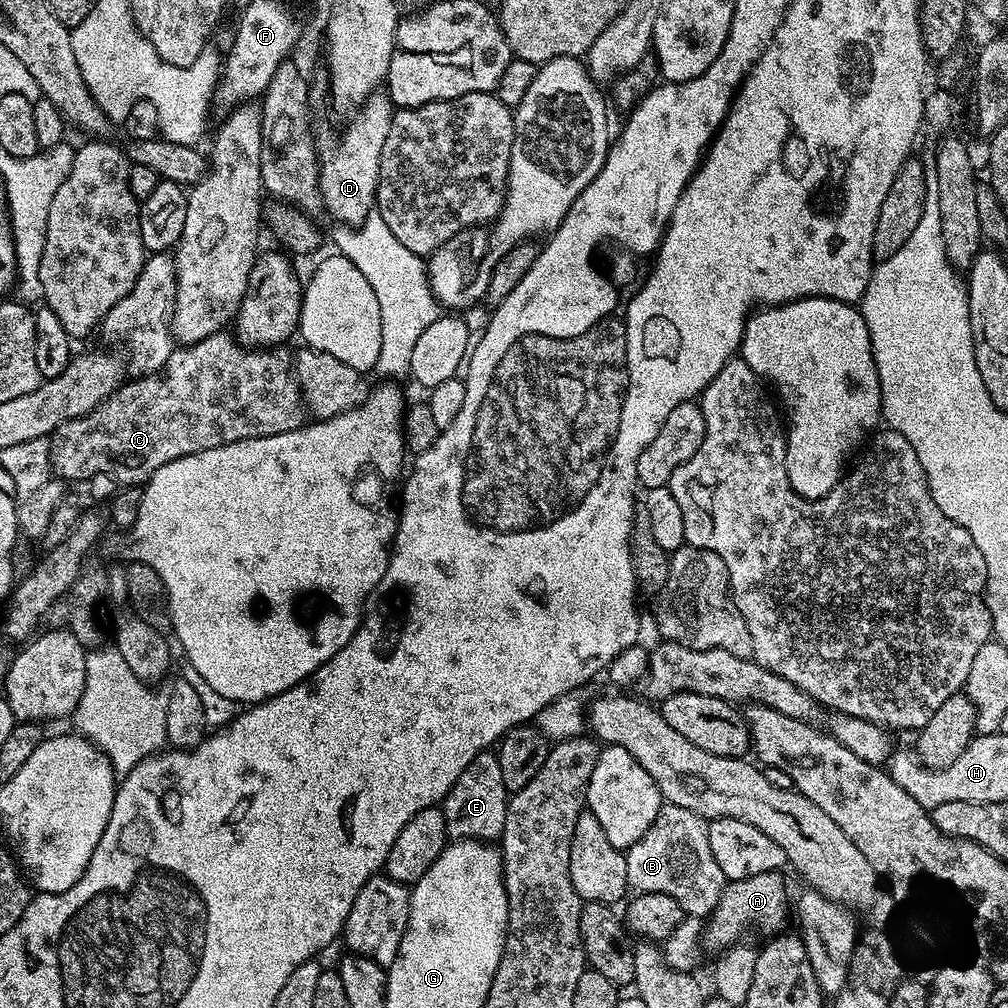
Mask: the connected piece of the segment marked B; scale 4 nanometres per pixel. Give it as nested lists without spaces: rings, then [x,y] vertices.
[[[661,803],[658,818],[654,818],[650,830],[646,830],[646,834],[642,834],[642,838],[638,838],[638,842],[634,842],[634,846],[630,846],[624,852],[629,889],[636,894],[642,892],[670,894],[670,898],[674,898],[674,902],[682,906],[685,914],[706,918],[714,910],[726,883],[722,866],[714,862],[714,853],[710,851],[708,826],[709,821],[703,820],[690,810],[682,810],[682,806]]]

